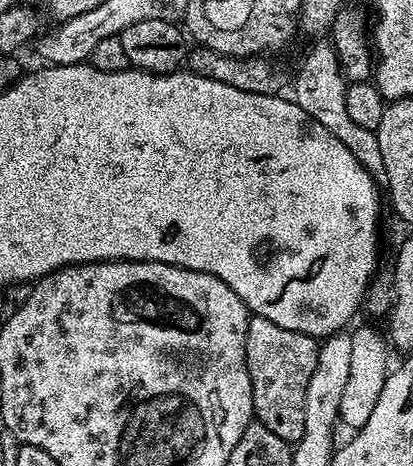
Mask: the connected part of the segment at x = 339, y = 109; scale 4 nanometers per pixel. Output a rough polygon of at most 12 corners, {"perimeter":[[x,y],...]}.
{"perimeter":[[330,41],[294,73],[293,101],[325,124],[376,180],[385,179],[375,131],[346,107],[349,82]]}

